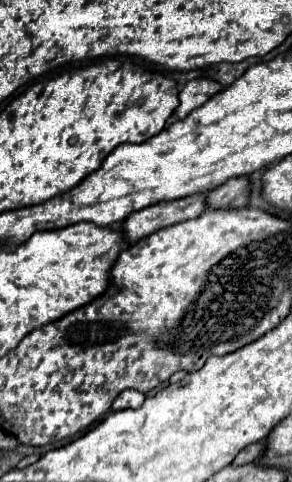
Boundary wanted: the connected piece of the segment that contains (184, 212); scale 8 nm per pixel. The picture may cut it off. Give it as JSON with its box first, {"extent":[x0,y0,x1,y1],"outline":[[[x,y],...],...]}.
{"extent":[122,194,204,244],"outline":[[[194,194],[190,198],[172,200],[172,202],[160,202],[142,208],[138,212],[132,212],[122,226],[126,242],[136,244],[136,240],[142,240],[152,232],[158,232],[160,228],[200,216],[204,212],[204,202],[200,202],[200,198],[204,198],[204,194]]]}

